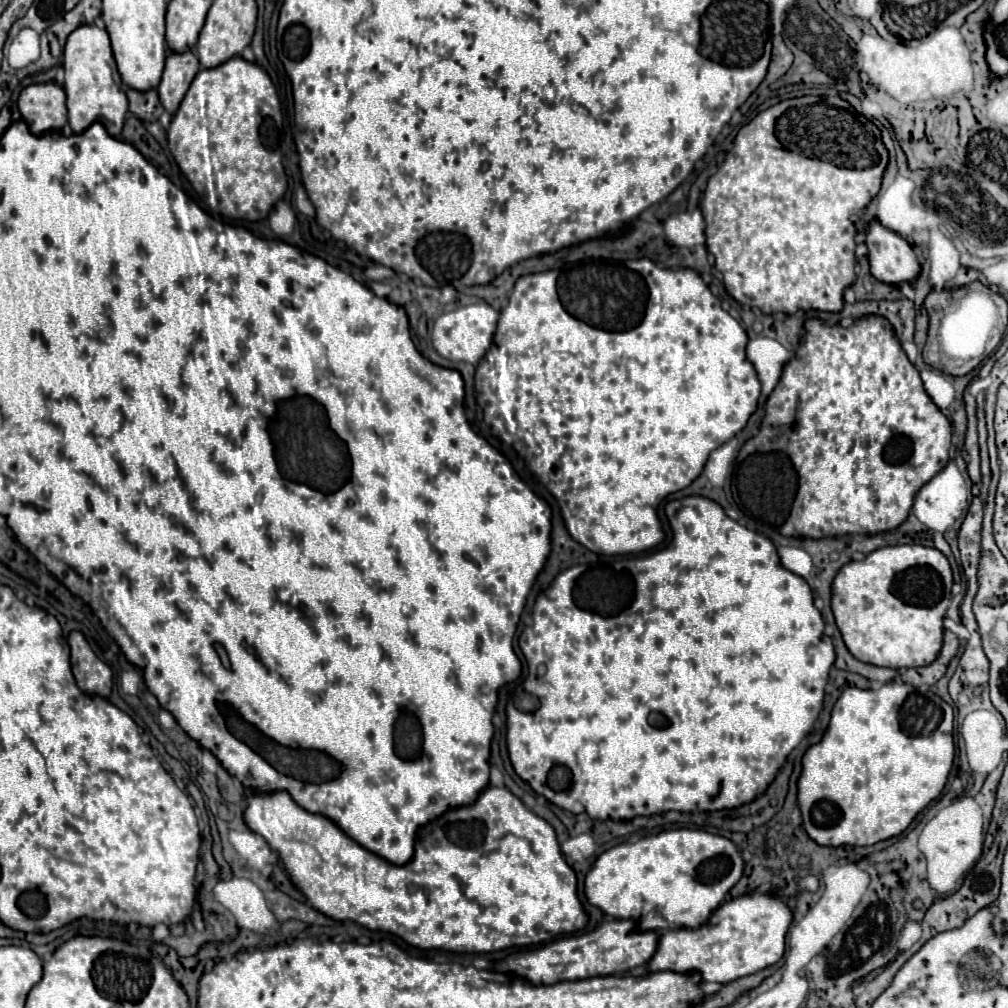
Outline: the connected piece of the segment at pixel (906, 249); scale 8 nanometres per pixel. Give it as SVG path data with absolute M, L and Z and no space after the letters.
M880 222L870 224L866 246L870 250L870 270L880 282L900 286L904 282L914 282L920 276L922 266L912 246Z

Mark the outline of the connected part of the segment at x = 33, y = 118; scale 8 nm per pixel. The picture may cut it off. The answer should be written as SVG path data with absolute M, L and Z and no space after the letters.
M56 82L24 88L18 98L18 108L22 120L36 136L60 132L66 126L66 94Z

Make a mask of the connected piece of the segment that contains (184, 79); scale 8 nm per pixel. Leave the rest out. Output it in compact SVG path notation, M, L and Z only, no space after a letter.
M192 50L184 54L170 54L166 58L166 68L162 74L162 80L158 84L158 96L162 106L168 114L174 114L190 88L190 82L194 80L194 74L198 74L200 64Z

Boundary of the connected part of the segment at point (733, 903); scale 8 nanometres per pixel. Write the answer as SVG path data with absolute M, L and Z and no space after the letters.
M744 894L724 902L710 920L696 930L676 928L660 936L658 950L648 962L650 972L702 972L704 982L728 984L776 964L786 950L786 932L792 924L792 908L778 894Z

